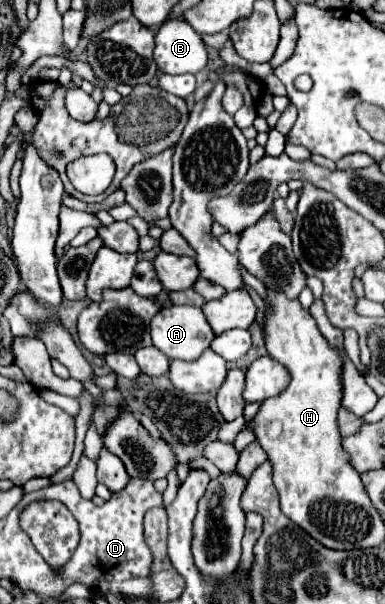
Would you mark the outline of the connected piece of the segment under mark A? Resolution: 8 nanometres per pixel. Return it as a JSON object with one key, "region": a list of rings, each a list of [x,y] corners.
{"region":[[[170,306],[158,312],[152,320],[152,342],[168,358],[198,360],[198,356],[210,346],[212,340],[214,340],[214,332],[206,322],[202,310],[196,306]]]}

